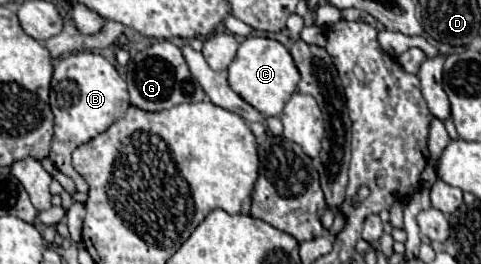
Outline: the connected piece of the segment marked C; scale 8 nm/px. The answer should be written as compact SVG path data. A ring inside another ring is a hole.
M247 36L235 54L235 60L229 64L227 74L231 90L237 92L247 104L251 104L265 118L281 114L285 102L297 90L299 82L299 72L293 64L289 50L277 40L265 36Z

